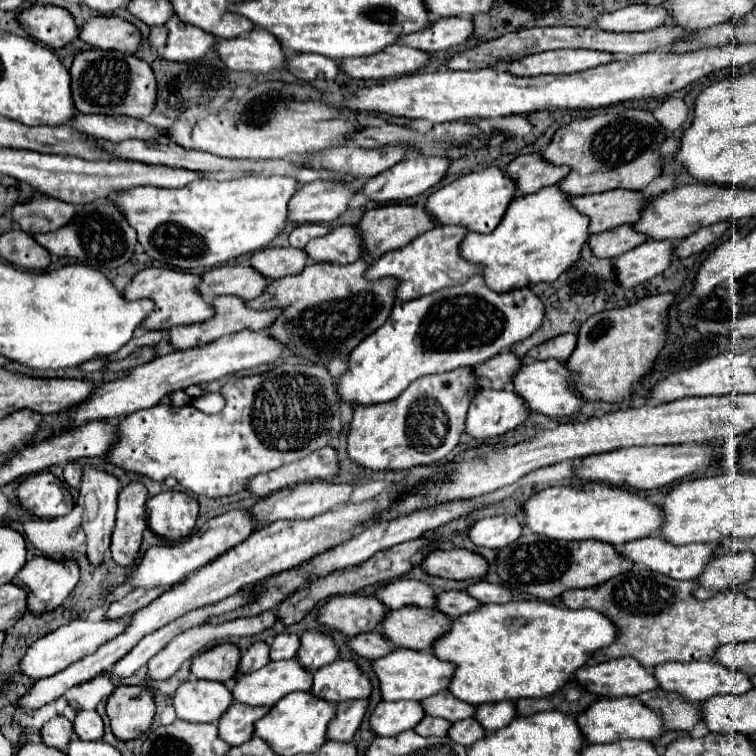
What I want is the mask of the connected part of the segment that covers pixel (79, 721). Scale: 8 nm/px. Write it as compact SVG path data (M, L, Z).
M79 711L73 721L73 729L83 741L99 741L103 737L103 719L97 711Z

